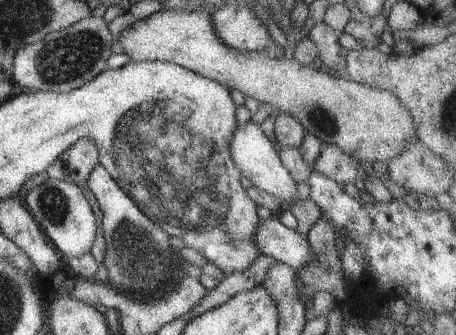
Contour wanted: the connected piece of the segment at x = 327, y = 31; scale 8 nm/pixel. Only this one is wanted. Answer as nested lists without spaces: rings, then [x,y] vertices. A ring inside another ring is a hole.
[[[324,22],[316,24],[308,34],[308,38],[320,49],[319,58],[322,64],[330,70],[335,70],[341,78],[348,79],[347,61],[340,55],[339,37],[340,34]]]

